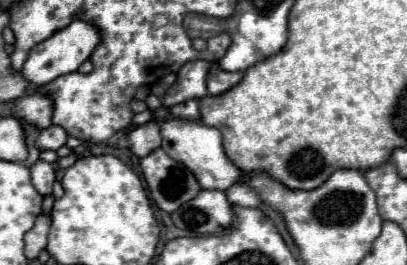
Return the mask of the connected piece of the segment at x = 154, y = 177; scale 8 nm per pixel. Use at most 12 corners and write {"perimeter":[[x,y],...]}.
{"perimeter":[[161,147],[139,159],[151,199],[173,213],[201,191]]}

